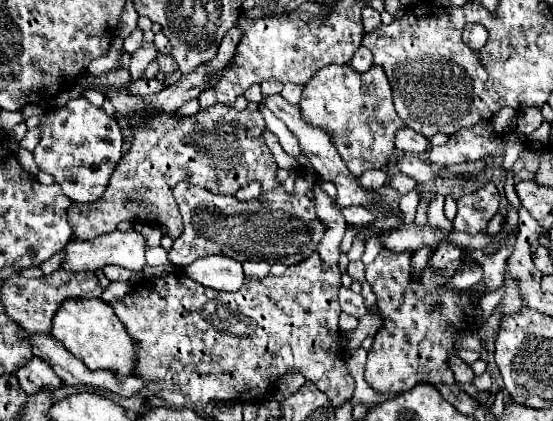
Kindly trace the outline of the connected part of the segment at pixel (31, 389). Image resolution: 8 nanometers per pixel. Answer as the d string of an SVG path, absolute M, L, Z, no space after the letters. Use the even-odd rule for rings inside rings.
M32 357L24 367L20 367L16 371L16 377L20 381L20 387L28 395L36 395L42 389L54 391L64 385L64 381L58 379L58 375L52 371L52 367L38 357Z

